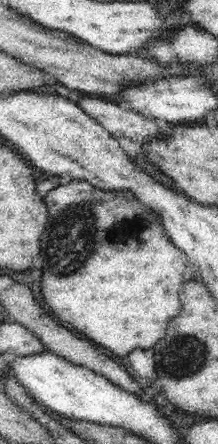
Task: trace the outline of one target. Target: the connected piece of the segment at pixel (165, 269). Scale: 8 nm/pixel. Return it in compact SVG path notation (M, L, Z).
M79 180L59 184L48 191L44 202L49 209L41 243L45 253L41 289L46 309L58 321L71 323L87 339L93 339L119 357L125 357L137 347L153 347L165 335L167 323L179 315L179 293L185 265L189 264L187 254L171 244L160 216L131 193L105 191Z

